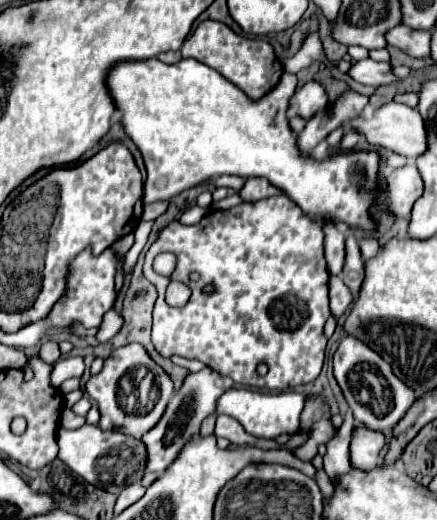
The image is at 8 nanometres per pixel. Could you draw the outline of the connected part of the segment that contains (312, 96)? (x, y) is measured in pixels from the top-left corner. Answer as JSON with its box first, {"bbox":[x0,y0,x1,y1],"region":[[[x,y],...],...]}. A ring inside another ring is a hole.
{"bbox":[291,82,329,120],"region":[[[307,82],[303,88],[295,92],[295,96],[291,98],[291,104],[297,104],[299,116],[309,120],[315,112],[323,110],[329,104],[329,96],[319,82]]]}

